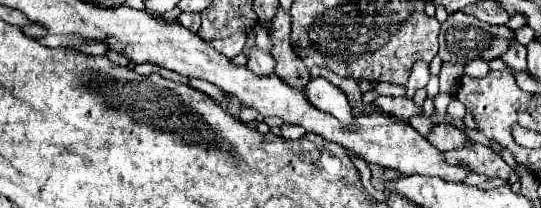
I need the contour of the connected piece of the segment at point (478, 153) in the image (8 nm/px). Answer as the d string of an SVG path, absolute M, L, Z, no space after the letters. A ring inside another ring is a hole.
M471 139L465 147L459 147L457 151L455 149L447 151L445 157L447 161L451 161L451 165L455 165L455 161L463 161L463 165L471 169L471 173L479 173L487 177L501 177L501 179L507 179L511 175L511 167L497 153L493 153L491 147L475 143Z

